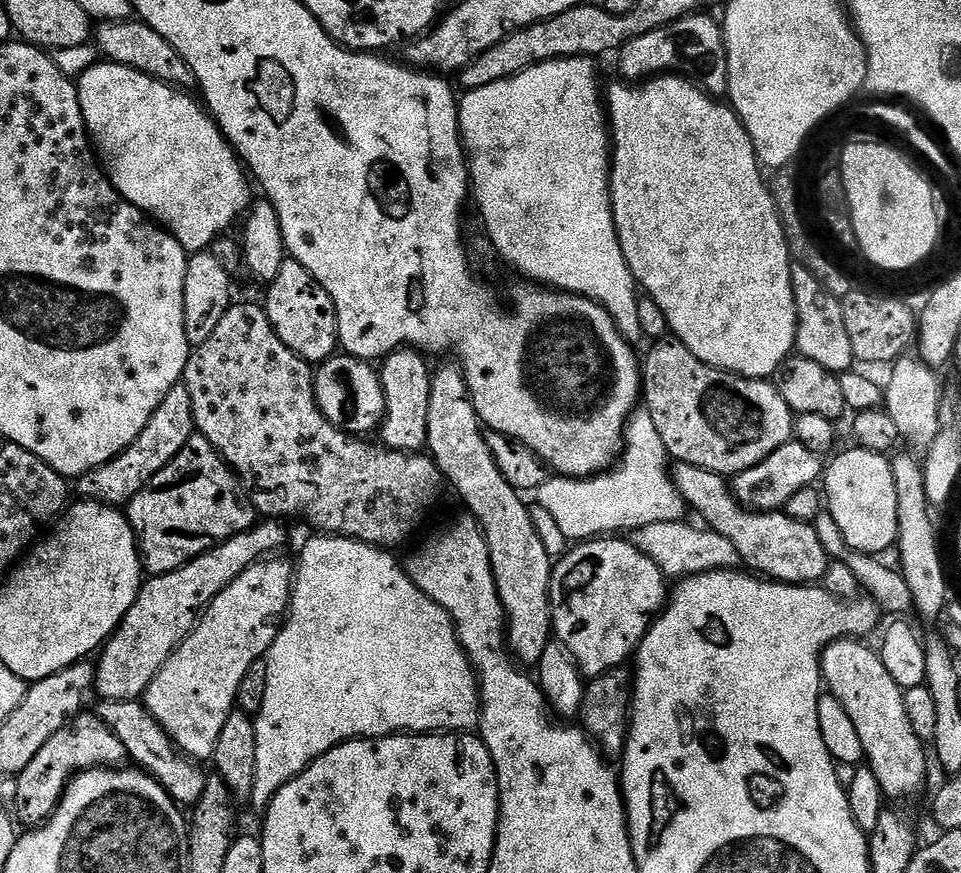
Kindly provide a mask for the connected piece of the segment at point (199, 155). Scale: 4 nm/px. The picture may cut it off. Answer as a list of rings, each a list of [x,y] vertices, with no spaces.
[[[98,62],[93,68],[87,68],[78,77],[76,93],[90,143],[109,182],[122,198],[126,198],[126,202],[142,210],[149,221],[169,232],[185,252],[191,254],[211,249],[220,232],[226,231],[236,219],[239,221],[247,213],[253,196],[248,189],[246,169],[240,157],[232,151],[232,145],[225,140],[219,124],[199,99],[191,100],[187,91],[111,62]]]

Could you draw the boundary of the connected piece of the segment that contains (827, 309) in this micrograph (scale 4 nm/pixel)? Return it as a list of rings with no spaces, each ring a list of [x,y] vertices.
[[[793,263],[792,285],[794,306],[798,314],[795,351],[831,372],[839,374],[853,371],[857,358],[846,330],[846,318],[842,318],[842,300],[828,293],[822,282],[801,263]]]

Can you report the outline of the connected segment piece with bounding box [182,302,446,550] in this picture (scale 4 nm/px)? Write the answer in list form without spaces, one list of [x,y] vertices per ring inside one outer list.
[[[233,303],[232,307],[222,314],[222,322],[210,334],[207,342],[202,342],[188,357],[188,365],[184,371],[182,381],[190,390],[190,400],[194,402],[194,422],[196,432],[210,442],[218,454],[227,462],[232,471],[236,473],[241,485],[247,489],[246,495],[255,506],[257,513],[264,518],[284,518],[280,516],[301,516],[309,520],[316,527],[315,531],[330,536],[348,536],[351,540],[360,540],[364,544],[375,544],[376,547],[385,550],[396,550],[399,544],[404,544],[416,532],[416,527],[428,516],[428,511],[440,500],[440,491],[446,488],[446,481],[435,460],[428,454],[417,454],[414,452],[401,452],[395,448],[386,448],[379,443],[363,444],[363,439],[355,435],[340,431],[332,425],[322,414],[322,410],[316,401],[316,377],[313,365],[309,364],[290,346],[278,338],[274,326],[268,320],[267,311],[256,304]]]

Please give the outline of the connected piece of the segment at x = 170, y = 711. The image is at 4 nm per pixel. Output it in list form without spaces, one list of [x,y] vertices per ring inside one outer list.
[[[261,558],[257,560],[255,564],[251,564],[246,570],[242,570],[242,574],[238,574],[238,578],[234,578],[234,582],[230,582],[230,586],[226,586],[226,590],[222,590],[222,594],[218,594],[210,601],[200,619],[196,621],[196,627],[193,628],[192,632],[180,643],[178,650],[174,650],[174,654],[168,659],[166,666],[162,666],[162,670],[158,670],[154,682],[150,682],[147,692],[145,692],[142,697],[144,707],[147,708],[149,714],[162,726],[162,730],[166,730],[166,734],[176,743],[177,748],[179,748],[185,756],[197,762],[211,761],[212,755],[214,754],[214,746],[218,746],[218,734],[222,734],[222,726],[226,726],[226,718],[230,718],[230,714],[237,707],[236,695],[238,694],[238,686],[242,686],[242,678],[246,678],[246,674],[249,670],[267,657],[268,651],[272,648],[272,644],[278,638],[282,621],[285,619],[288,611],[288,605],[292,603],[292,585],[294,583],[293,561],[268,559],[272,558]]]

